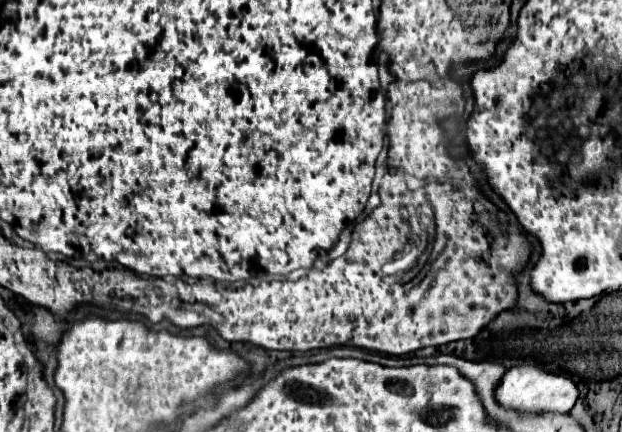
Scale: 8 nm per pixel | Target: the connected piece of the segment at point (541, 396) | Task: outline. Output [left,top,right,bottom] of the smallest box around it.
[494,367,578,413]

